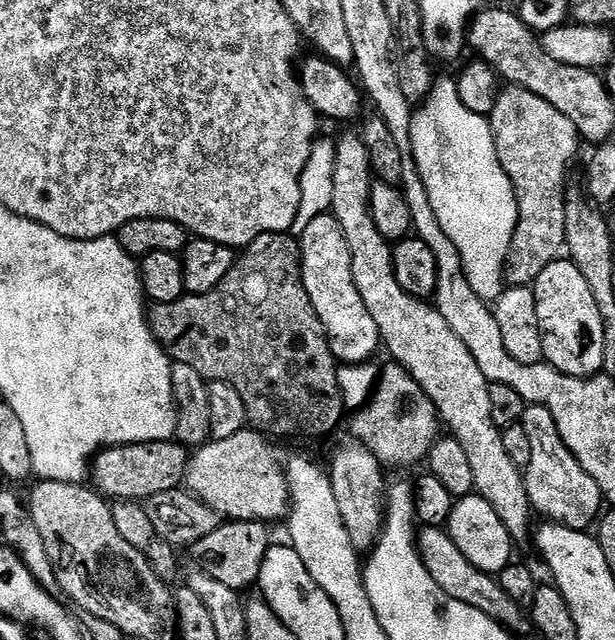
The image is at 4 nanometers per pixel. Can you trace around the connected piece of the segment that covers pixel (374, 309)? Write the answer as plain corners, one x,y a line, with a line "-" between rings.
356,133
338,137
336,144
335,176
331,196
327,202
328,205
333,205
330,206
331,213
335,220
339,220
339,228
343,228
343,240
347,240
347,248
351,251
351,276
355,276
355,288
359,288
359,296
363,296
363,304
367,304
367,312
371,312
372,318
375,319
375,328
379,328
381,346
389,349
389,354
393,357
390,359
394,363
404,366
421,383
422,390
435,404
448,433
455,440
459,440
459,444
463,444
475,475
475,493
487,500
491,508
495,508
495,516
503,520
514,543
521,544
528,538
530,541
531,531
535,526
535,511
527,496
522,467
517,466
515,460
511,460
511,456
507,456
502,430
495,424
495,420
491,420
491,384
483,376
479,364
475,364
475,356
471,356
467,344
463,344
463,340
455,336
451,324
443,320
436,305
432,301
411,296
405,291
403,284
399,284
393,263
393,246
381,235
379,228
375,228
375,216
371,216
371,188
375,179
369,168
367,144
363,144
363,140

